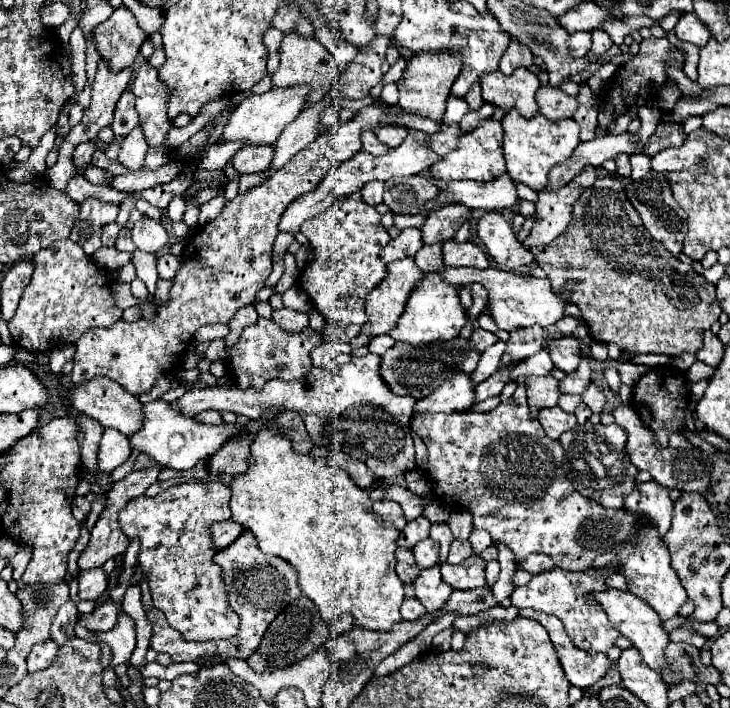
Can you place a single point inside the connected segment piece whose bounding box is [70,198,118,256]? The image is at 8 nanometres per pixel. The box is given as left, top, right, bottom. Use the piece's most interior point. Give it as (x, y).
(94, 214)

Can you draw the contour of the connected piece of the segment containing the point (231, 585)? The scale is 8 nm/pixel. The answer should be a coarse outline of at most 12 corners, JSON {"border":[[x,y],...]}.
{"border":[[244,530],[218,550],[234,638],[186,642],[148,608],[150,648],[174,662],[250,658],[300,596],[294,568]]}

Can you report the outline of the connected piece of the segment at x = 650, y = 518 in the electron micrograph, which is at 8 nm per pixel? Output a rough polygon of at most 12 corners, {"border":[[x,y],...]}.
{"border":[[642,482],[624,500],[624,510],[670,530],[672,500],[658,482]]}

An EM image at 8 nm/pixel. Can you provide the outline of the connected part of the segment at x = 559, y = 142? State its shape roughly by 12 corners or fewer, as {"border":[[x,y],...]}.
{"border":[[504,120],[512,180],[544,190],[550,170],[580,144],[576,120]]}

